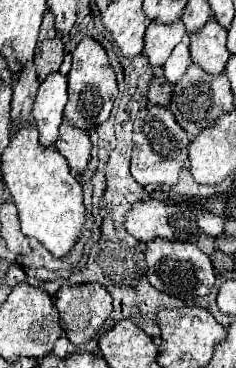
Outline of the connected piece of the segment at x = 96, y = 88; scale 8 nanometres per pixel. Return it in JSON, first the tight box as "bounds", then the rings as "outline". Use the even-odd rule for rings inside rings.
{"bounds":[64,38,118,130],"outline":[[[84,38],[78,48],[74,50],[74,60],[72,60],[72,70],[68,74],[68,104],[64,108],[66,120],[82,130],[96,128],[102,122],[108,120],[118,88],[116,88],[116,74],[108,62],[106,50],[92,38]]]}

